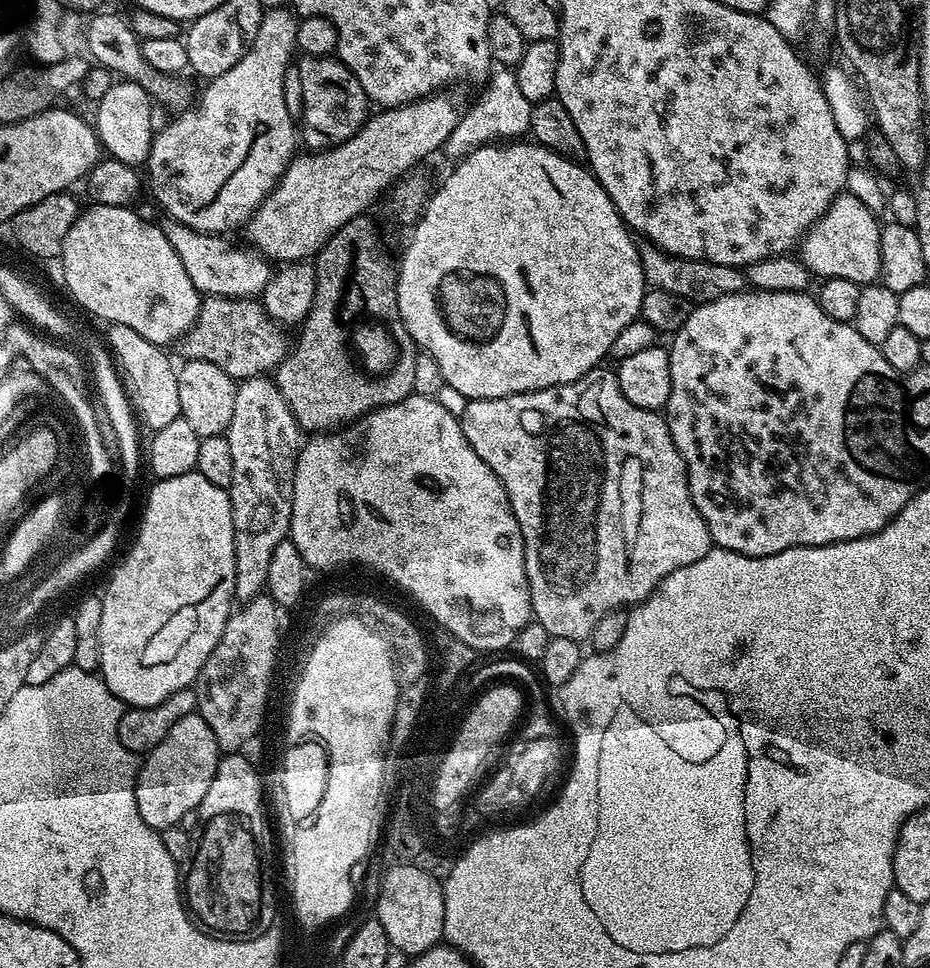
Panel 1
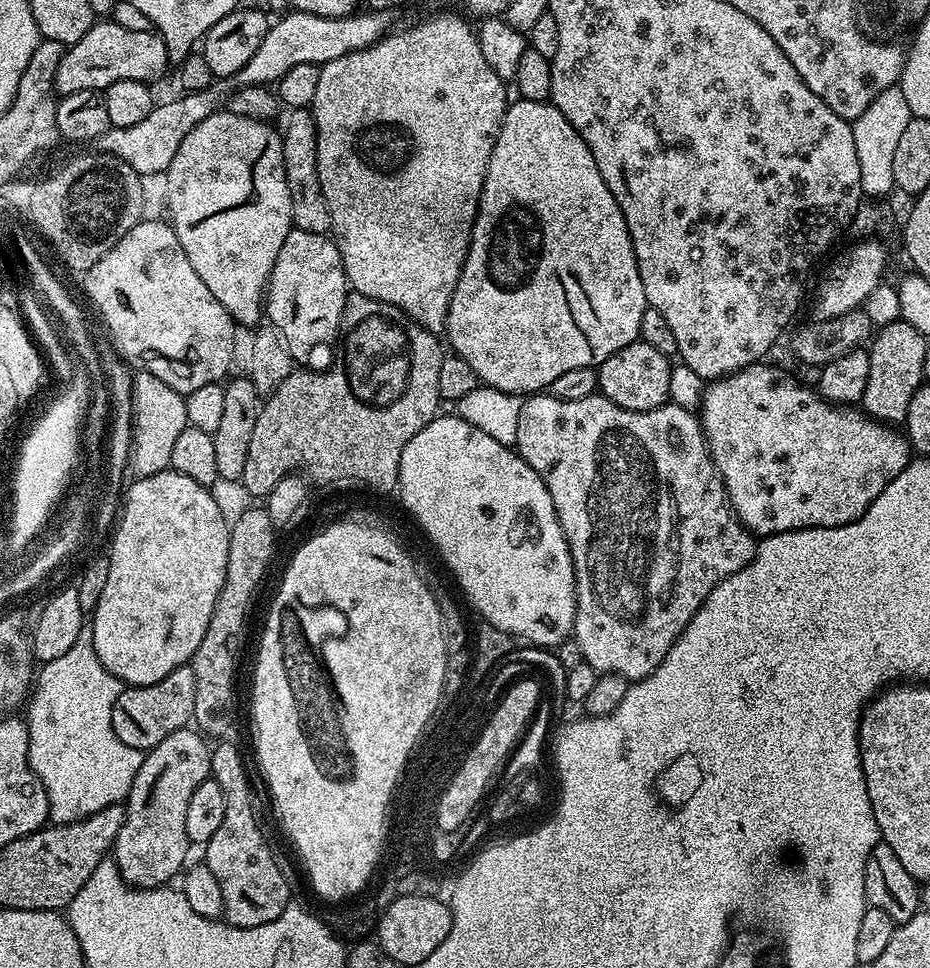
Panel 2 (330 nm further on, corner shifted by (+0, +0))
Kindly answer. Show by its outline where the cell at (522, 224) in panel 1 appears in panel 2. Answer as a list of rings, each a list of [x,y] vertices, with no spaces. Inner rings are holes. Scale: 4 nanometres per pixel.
[[[513,99],[504,111],[504,121],[494,142],[490,166],[486,166],[486,182],[482,186],[466,262],[462,266],[458,286],[454,286],[454,294],[450,298],[450,310],[446,314],[443,330],[443,335],[448,336],[447,347],[470,365],[470,370],[474,370],[481,385],[524,398],[529,394],[540,394],[551,389],[554,378],[559,378],[561,374],[566,374],[577,366],[596,368],[606,362],[610,354],[622,350],[622,346],[630,346],[635,340],[639,340],[642,314],[648,307],[626,218],[614,194],[610,194],[602,174],[598,174],[598,162],[594,162],[594,154],[590,154],[590,146],[582,142],[578,130],[574,130],[574,126],[566,122],[562,110],[558,110],[555,104],[547,100],[534,102]]]

